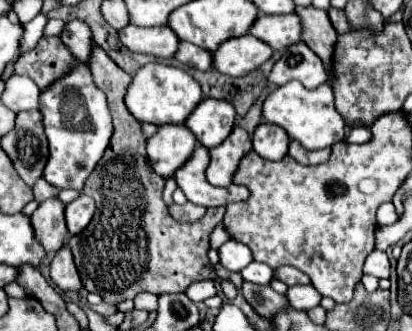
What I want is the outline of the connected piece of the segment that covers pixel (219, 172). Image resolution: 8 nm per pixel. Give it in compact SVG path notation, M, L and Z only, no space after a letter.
M241 127L233 129L233 135L221 143L221 147L211 149L211 163L207 167L207 179L213 185L227 187L233 183L233 175L239 169L241 159L251 151L249 133Z

